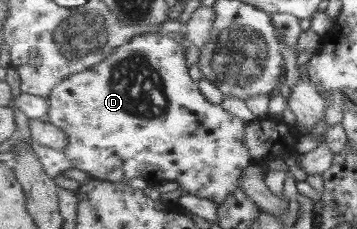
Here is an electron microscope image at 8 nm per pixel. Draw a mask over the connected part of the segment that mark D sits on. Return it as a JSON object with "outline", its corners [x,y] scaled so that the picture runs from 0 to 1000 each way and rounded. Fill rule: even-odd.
{"outline":[[[431,140],[378,157],[361,188],[331,205],[317,240],[291,258],[283,275],[263,284],[258,297],[244,297],[244,310],[207,319],[199,336],[174,354],[148,393],[134,432],[140,441],[137,528],[148,546],[168,555],[190,590],[193,624],[179,664],[202,699],[204,729],[241,751],[269,786],[350,795],[353,786],[392,773],[412,790],[417,808],[459,790],[490,790],[504,817],[518,821],[529,847],[569,869],[588,869],[616,895],[633,873],[639,843],[653,843],[653,830],[675,817],[681,755],[711,707],[706,668],[683,616],[695,528],[681,528],[675,511],[630,485],[619,459],[599,454],[574,424],[574,410],[563,397],[560,358],[541,354],[535,328],[529,328],[515,197],[496,183],[473,148]]]}

